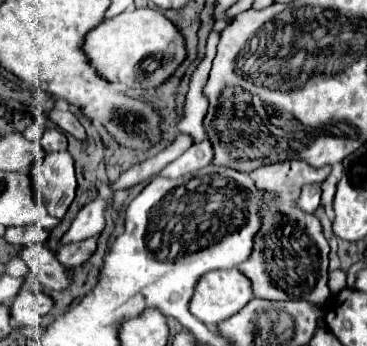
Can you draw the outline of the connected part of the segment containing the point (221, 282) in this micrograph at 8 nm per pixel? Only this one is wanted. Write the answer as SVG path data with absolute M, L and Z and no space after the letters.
M212 270L198 280L188 310L206 326L216 326L242 310L250 298L250 282L240 270Z

